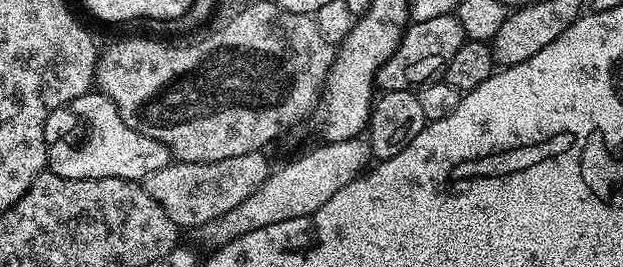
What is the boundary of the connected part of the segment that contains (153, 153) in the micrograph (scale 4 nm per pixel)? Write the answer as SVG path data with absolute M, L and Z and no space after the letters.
M90 91L79 95L71 106L71 112L85 124L85 142L72 145L69 141L57 141L48 146L48 172L59 175L63 179L99 179L114 177L128 181L144 182L151 171L159 171L159 167L171 164L171 154L163 143L155 139L147 139L139 131L127 127L111 99L106 93Z

